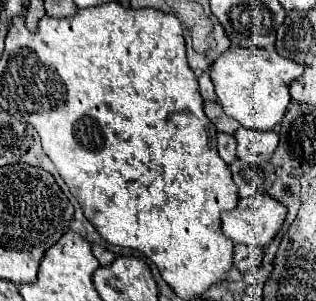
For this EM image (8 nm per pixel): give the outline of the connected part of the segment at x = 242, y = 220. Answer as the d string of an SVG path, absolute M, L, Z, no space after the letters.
M256 194L240 200L232 212L222 214L222 232L236 244L266 248L284 218L286 206L266 194Z

